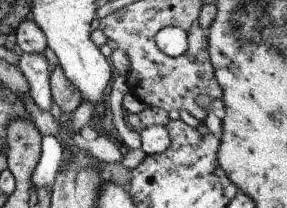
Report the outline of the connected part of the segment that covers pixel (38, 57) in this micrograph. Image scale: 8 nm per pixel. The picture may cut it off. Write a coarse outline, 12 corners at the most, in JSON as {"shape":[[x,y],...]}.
{"shape":[[20,53],[19,69],[37,106],[50,110],[49,60]]}

